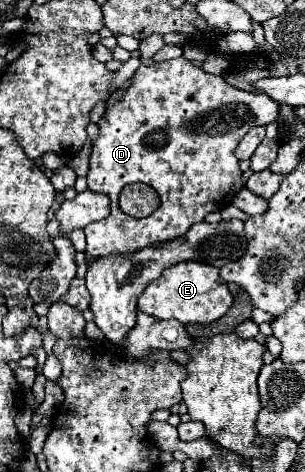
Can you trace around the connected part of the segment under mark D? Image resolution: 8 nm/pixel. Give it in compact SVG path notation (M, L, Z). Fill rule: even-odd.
M178 57L164 63L140 65L132 75L130 85L126 87L120 101L108 105L102 119L98 121L98 141L92 143L90 153L90 171L88 171L88 189L106 193L110 197L110 215L102 221L90 223L86 233L86 259L108 257L116 253L132 255L134 251L164 243L184 235L194 223L204 221L212 211L220 211L232 203L234 195L244 187L242 171L236 165L234 149L240 139L252 127L266 127L268 123L278 121L280 105L264 93L248 93L232 87L220 75L210 75L202 67L196 67L192 61ZM128 183L146 183L154 187L160 195L160 207L144 219L128 217L118 207L118 195Z

